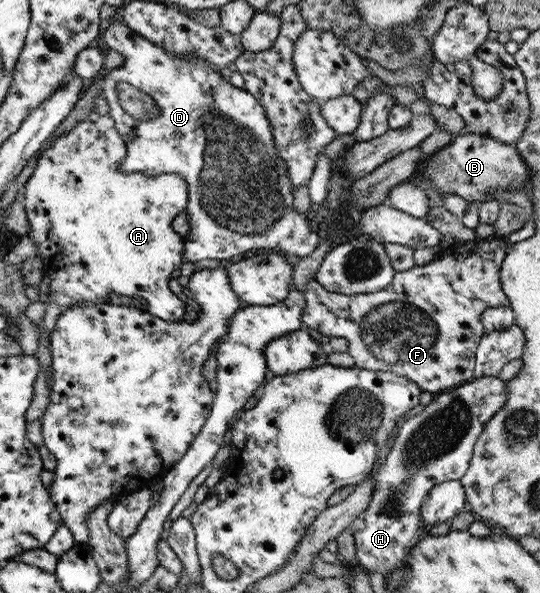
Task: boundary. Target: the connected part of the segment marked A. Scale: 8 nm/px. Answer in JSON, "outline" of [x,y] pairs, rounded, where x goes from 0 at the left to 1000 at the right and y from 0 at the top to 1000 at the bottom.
{"outline":[[[174,187],[165,189],[135,219],[117,229],[104,231],[93,245],[85,245],[70,265],[65,285],[59,293],[46,304],[43,319],[37,322],[37,337],[44,349],[50,373],[56,383],[50,396],[72,418],[72,433],[78,440],[80,465],[87,464],[93,470],[91,494],[98,499],[106,516],[113,523],[131,516],[144,508],[169,508],[169,513],[200,511],[200,494],[219,494],[231,501],[263,501],[272,511],[270,524],[287,536],[300,538],[307,543],[335,540],[335,531],[343,524],[344,514],[320,496],[309,477],[317,467],[317,457],[331,450],[337,444],[337,427],[341,405],[317,384],[317,371],[341,354],[346,344],[346,309],[341,309],[333,295],[326,292],[296,292],[294,295],[269,295],[259,288],[246,292],[222,290],[219,278],[228,272],[233,260],[230,238],[220,224],[211,218],[211,206],[202,196],[187,197]]]}

